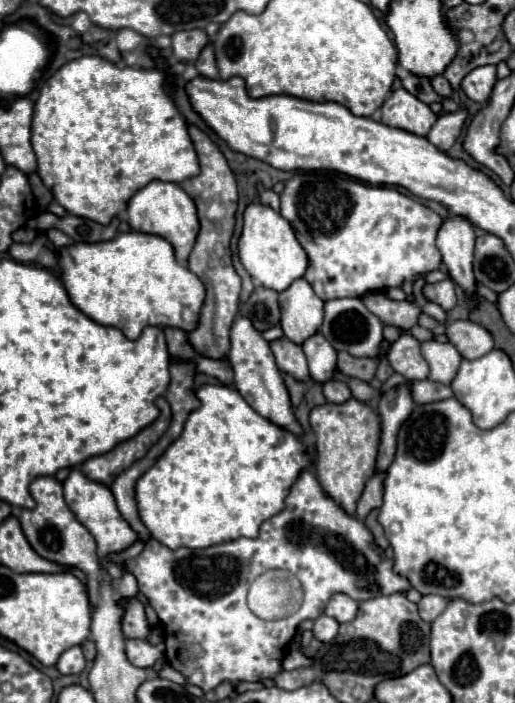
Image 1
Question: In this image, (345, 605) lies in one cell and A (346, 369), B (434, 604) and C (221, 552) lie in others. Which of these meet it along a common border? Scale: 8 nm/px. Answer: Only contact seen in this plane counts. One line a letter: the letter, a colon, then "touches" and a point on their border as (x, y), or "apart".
A: apart
B: apart
C: touches (339, 592)

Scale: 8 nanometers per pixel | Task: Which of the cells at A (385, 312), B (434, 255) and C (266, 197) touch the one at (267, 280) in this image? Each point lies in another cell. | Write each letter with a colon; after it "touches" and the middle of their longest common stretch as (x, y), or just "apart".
A: apart
B: touches (297, 240)
C: touches (267, 206)

